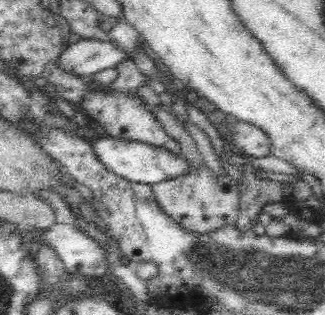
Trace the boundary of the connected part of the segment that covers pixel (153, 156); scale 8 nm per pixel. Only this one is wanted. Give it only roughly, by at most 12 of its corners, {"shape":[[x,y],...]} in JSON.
{"shape":[[114,137],[90,142],[100,163],[156,185],[190,172],[182,153]]}

